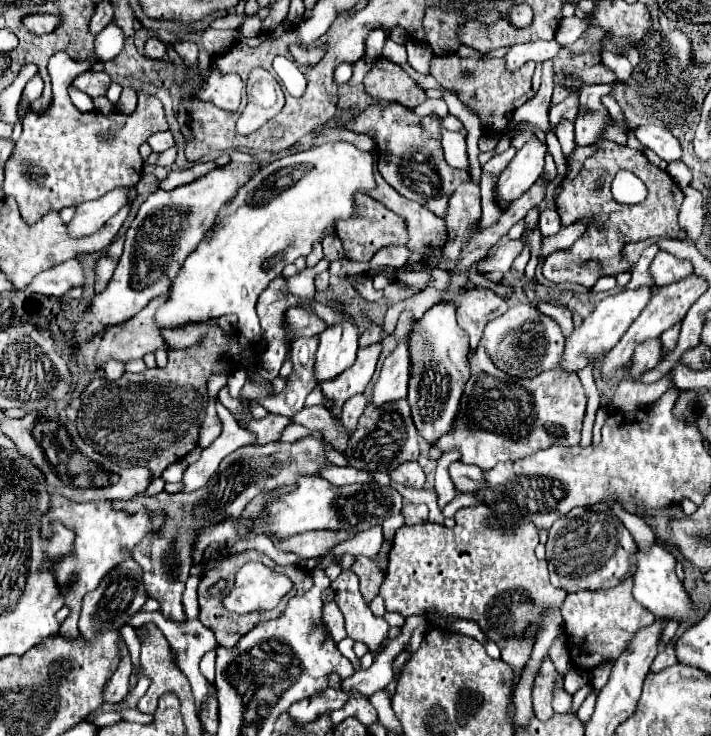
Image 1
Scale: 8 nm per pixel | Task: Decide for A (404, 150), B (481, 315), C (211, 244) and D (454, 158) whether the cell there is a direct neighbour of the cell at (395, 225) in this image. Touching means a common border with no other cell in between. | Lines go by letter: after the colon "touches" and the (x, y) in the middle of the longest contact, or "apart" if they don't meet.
A: apart
B: apart
C: touches (354, 209)
D: apart

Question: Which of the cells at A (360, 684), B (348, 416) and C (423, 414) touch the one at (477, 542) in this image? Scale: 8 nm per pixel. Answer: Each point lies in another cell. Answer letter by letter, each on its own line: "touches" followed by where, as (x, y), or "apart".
A: touches (416, 615)
B: apart
C: apart

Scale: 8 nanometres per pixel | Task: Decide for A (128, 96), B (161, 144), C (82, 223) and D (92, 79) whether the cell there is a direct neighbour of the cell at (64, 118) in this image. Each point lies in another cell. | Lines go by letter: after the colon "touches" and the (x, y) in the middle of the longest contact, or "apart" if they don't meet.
A: touches (132, 110)
B: touches (156, 132)
C: touches (103, 195)
D: touches (80, 74)

